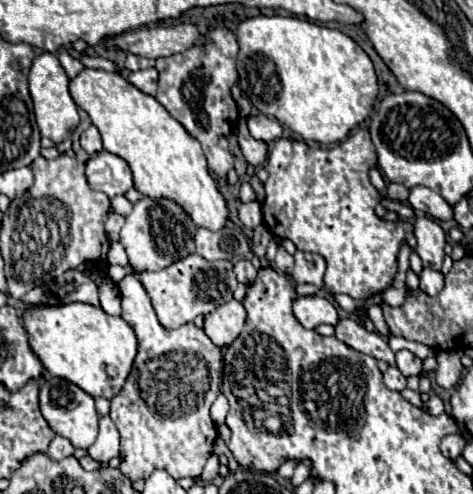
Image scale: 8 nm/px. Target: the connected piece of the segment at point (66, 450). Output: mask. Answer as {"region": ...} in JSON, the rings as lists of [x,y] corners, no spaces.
{"region":[[[55,436],[53,442],[49,444],[47,456],[51,456],[51,460],[63,460],[63,458],[71,456],[73,450],[75,450],[75,448],[73,448],[73,444],[71,444],[67,438],[63,438],[63,436]]]}

